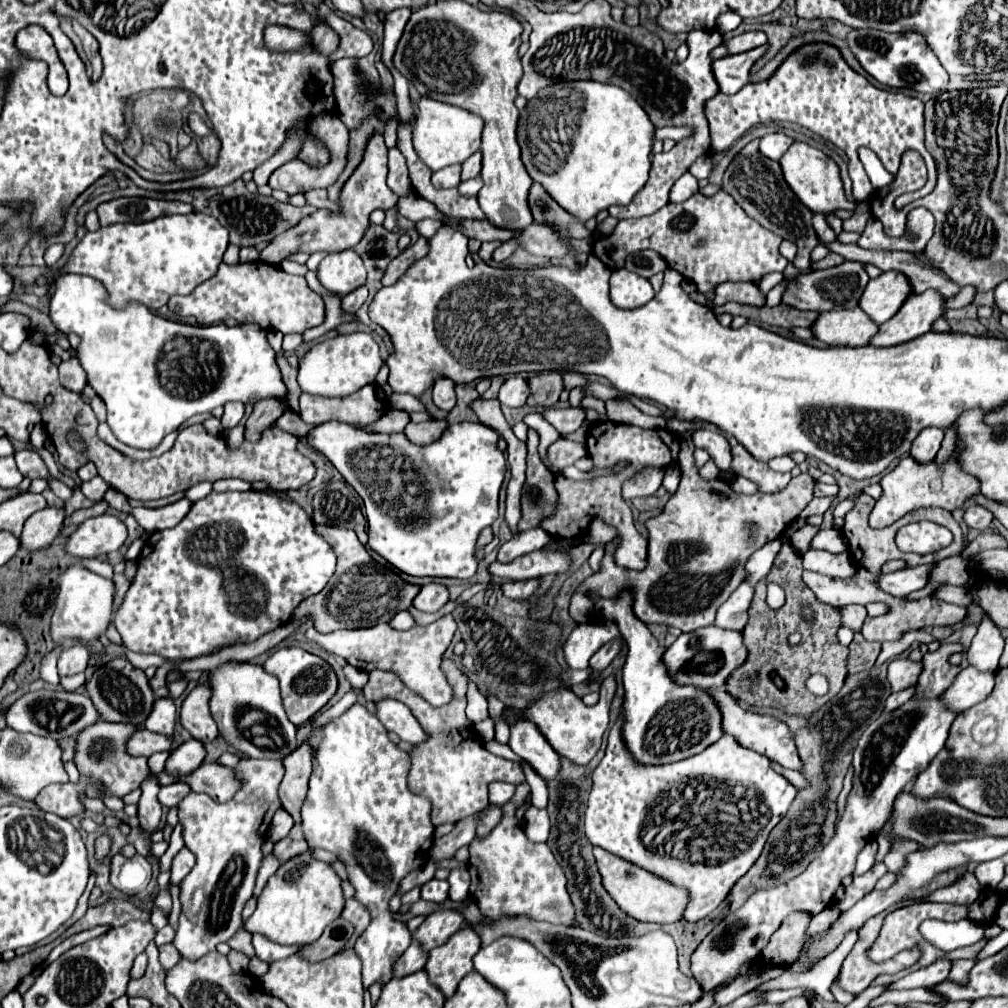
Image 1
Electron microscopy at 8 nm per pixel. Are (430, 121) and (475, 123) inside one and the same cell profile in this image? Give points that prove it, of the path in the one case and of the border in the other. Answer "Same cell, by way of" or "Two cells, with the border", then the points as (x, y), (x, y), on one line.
Same cell, by way of (452, 131)

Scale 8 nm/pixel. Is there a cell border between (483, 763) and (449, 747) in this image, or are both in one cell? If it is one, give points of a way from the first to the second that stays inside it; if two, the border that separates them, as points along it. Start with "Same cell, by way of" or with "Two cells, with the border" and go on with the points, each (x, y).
Same cell, by way of (460, 769)

